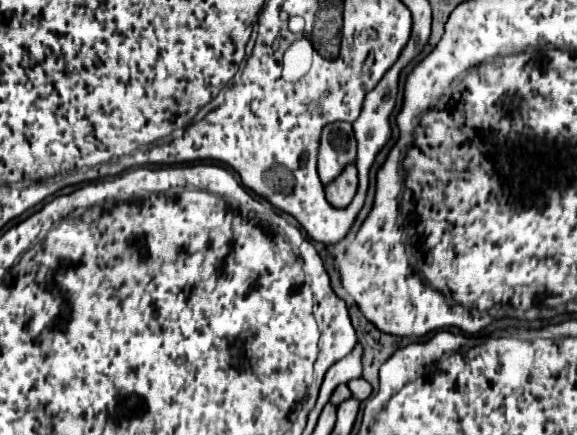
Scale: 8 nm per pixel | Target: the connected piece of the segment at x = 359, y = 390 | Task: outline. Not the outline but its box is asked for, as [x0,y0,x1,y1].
[348,378,372,400]

